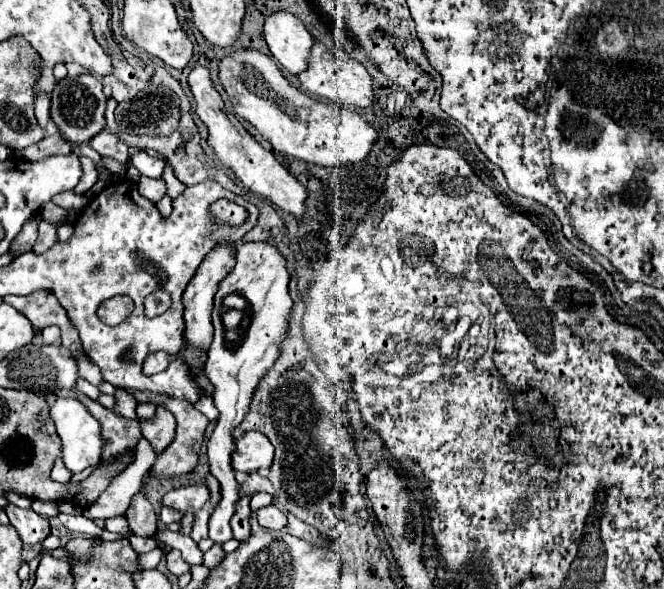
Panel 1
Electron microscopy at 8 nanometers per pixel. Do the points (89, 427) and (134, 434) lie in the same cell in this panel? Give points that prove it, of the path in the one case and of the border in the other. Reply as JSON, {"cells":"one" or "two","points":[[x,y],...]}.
{"cells":"two","points":[[78,398],[87,407],[87,410],[95,418],[98,418],[101,423],[104,442],[102,461]]}

